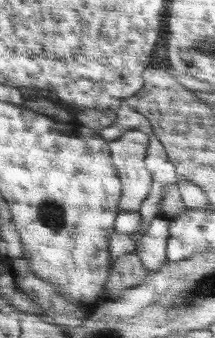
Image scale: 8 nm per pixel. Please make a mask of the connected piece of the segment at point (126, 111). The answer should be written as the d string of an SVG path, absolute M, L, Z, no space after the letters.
M121 103L117 107L118 119L117 123L113 126L109 126L107 129L103 129L103 136L109 141L119 140L124 138L130 130L139 129L150 137L156 134L156 130L153 128L152 123L149 121L149 117L145 116L145 113L132 107L129 103Z

